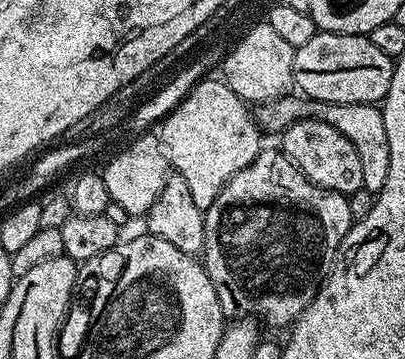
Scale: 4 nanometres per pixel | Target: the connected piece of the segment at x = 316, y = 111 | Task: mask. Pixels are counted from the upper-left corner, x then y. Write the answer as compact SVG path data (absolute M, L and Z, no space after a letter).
M287 95L276 99L275 101L263 101L253 110L252 116L258 123L259 130L265 131L266 129L274 135L281 134L282 130L288 128L292 123L297 121L303 121L305 117L318 117L326 123L332 123L332 127L336 127L336 131L340 131L340 135L344 135L348 139L348 143L352 143L352 147L356 147L356 155L360 155L360 167L364 167L364 179L362 180L362 189L365 192L370 192L370 195L376 195L384 187L384 182L388 180L388 134L384 127L384 115L382 114L381 108L378 105L365 105L364 103L324 103L323 101L311 101L309 97L303 97L301 95Z

